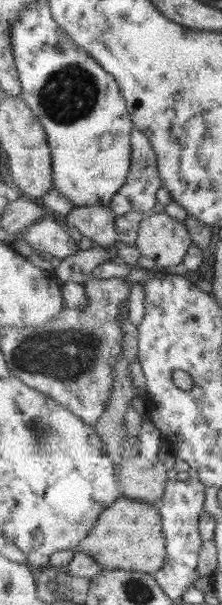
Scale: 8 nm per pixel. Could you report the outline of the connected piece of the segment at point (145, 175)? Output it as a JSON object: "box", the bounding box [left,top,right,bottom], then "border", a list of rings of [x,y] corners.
{"box":[110,129,163,216],"border":[[[133,129],[132,147],[132,168],[128,182],[110,204],[117,216],[133,211],[151,213],[157,206],[157,190],[163,187],[158,169],[158,154],[149,137],[140,129]]]}

